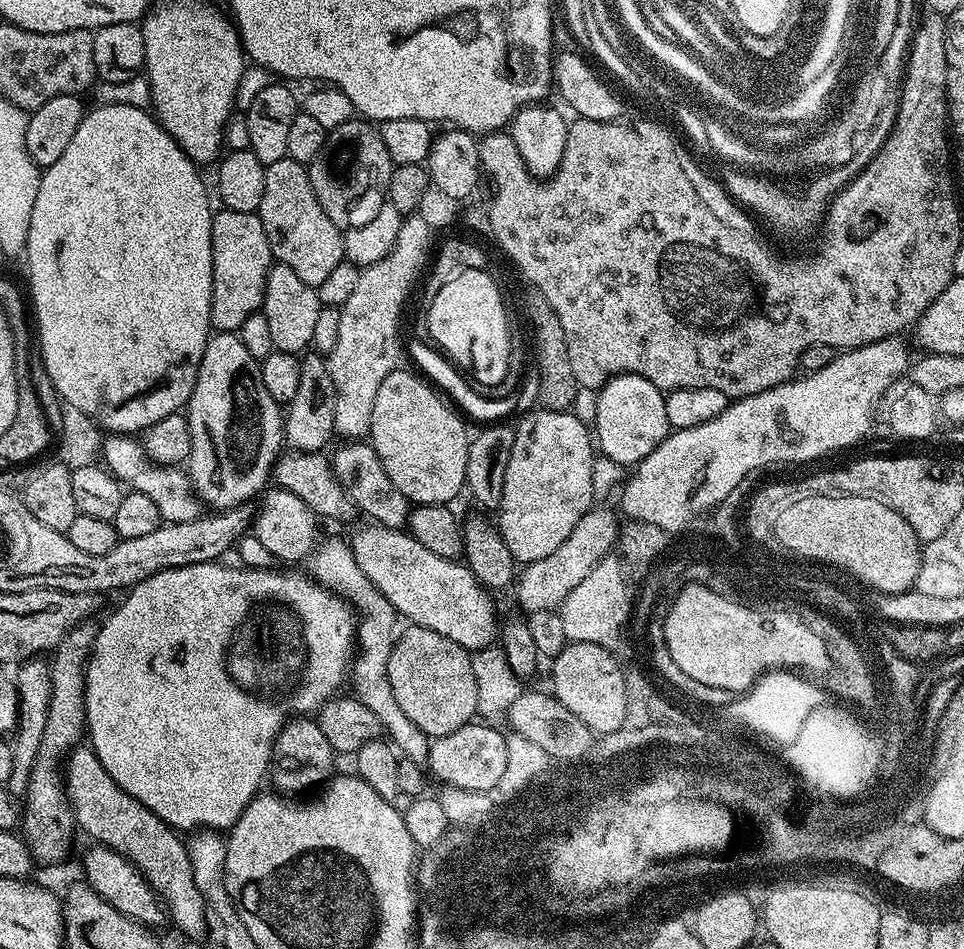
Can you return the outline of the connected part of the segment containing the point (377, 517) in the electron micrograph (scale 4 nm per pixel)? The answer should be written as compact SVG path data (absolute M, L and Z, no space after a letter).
M344 442L344 445L341 446L340 449L337 450L336 453L331 453L330 459L332 461L332 469L334 470L334 474L338 478L341 485L343 485L344 489L346 490L348 497L352 499L353 505L357 509L360 508L362 511L365 512L367 519L369 521L375 522L377 524L381 524L382 526L386 526L387 528L404 528L408 522L408 514L410 511L410 502L406 498L406 494L402 494L402 490L398 490L398 486L394 486L394 482L390 482L390 474L386 474L386 470L382 470L382 462L378 458L378 454L375 450L372 449L371 443L368 442Z

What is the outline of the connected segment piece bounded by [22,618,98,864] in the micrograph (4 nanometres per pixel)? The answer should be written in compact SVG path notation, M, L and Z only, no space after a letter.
M95 619L85 620L83 624L70 630L70 634L62 638L62 642L58 642L58 646L50 656L52 689L49 710L46 714L42 742L38 747L36 764L32 768L32 778L28 783L28 792L22 800L22 828L24 824L22 836L30 845L30 855L36 862L45 860L48 864L56 864L59 860L66 859L68 851L72 848L72 835L77 835L78 832L76 819L64 789L62 772L57 764L61 757L77 747L86 736L84 718L86 670L97 631L98 624Z

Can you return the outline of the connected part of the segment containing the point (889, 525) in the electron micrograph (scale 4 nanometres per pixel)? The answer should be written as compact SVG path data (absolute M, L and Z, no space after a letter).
M821 494L794 502L793 505L786 506L786 510L777 521L776 543L802 550L812 559L831 559L840 556L839 564L854 566L861 582L880 592L909 591L915 585L916 575L920 569L922 542L914 534L914 530L910 530L910 522L906 522L906 518L902 518L902 514L894 514L894 510L890 510L890 506L886 506L874 498Z

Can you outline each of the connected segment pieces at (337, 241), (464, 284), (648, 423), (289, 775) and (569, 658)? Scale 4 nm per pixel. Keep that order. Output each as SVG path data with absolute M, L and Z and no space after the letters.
M285 158L265 167L258 214L262 218L273 257L279 263L290 266L302 282L313 286L321 284L334 266L344 260L344 232L326 218L326 210L322 210L314 194L314 186L310 186L307 167L297 160Z
M476 268L457 272L438 291L427 310L431 343L449 361L459 365L477 385L487 386L502 383L507 377L511 344L508 312L504 309L500 288L492 281L490 273Z
M633 372L606 381L596 393L598 410L594 421L594 440L606 458L623 466L635 466L656 449L670 431L666 418L665 393L654 382Z
M292 718L278 734L272 747L272 762L270 765L270 784L277 793L289 798L299 797L299 792L311 793L319 789L325 782L333 779L337 771L338 753L326 742L326 734L316 725L312 718Z
M568 642L565 648L552 660L552 695L575 714L582 718L594 733L597 729L612 729L619 725L625 727L629 719L628 696L625 669L611 655L609 649L594 642Z

